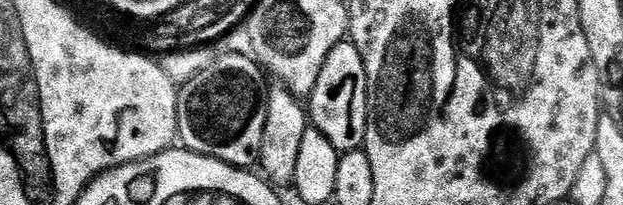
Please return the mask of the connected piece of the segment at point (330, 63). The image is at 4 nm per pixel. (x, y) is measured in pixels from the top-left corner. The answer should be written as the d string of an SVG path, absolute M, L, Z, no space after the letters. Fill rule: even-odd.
M344 40L328 52L328 60L324 60L324 68L320 68L316 88L308 95L308 118L339 152L357 150L365 143L366 73L360 52L353 42Z

